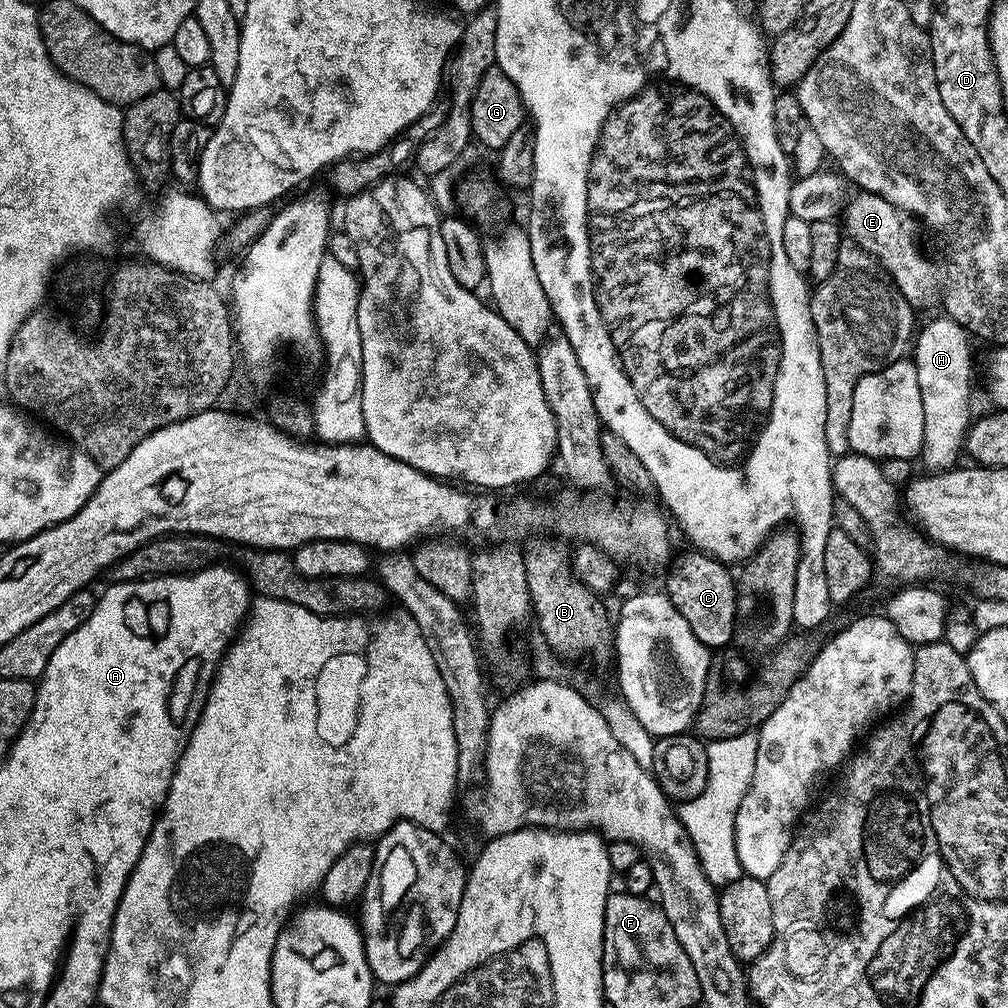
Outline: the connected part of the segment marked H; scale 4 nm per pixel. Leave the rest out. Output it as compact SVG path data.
M947 318L932 320L914 336L914 359L918 370L918 390L922 390L924 441L919 459L929 473L947 472L957 467L964 437L974 419L972 413L972 344L968 329Z

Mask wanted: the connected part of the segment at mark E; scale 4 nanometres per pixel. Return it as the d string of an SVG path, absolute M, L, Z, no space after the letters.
M860 190L855 194L857 196L853 195L842 209L842 228L847 239L880 263L881 269L887 272L911 308L920 310L932 308L935 304L937 307L942 300L942 268L930 257L924 256L923 250L916 245L913 217L872 192Z

